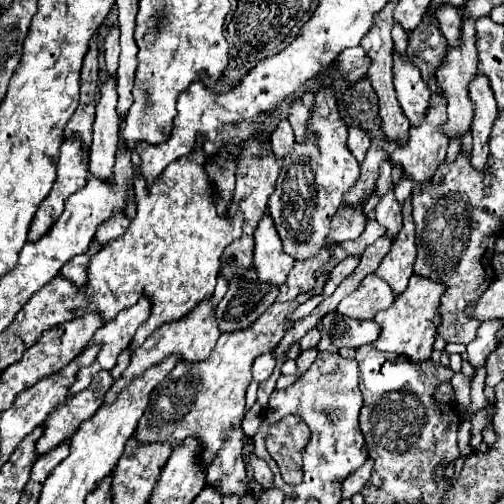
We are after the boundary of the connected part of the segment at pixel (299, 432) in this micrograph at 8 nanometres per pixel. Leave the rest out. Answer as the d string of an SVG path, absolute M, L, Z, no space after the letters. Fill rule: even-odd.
M286 416L272 424L266 436L266 448L278 462L282 478L288 484L300 484L303 480L302 451L310 439L310 428L298 416Z

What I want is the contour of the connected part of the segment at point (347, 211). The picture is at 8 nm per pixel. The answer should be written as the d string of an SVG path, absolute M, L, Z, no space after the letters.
M340 208L330 224L328 242L346 242L354 240L364 232L366 216L362 208Z

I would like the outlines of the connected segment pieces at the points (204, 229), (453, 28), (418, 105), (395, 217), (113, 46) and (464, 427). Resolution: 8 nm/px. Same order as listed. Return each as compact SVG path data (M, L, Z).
M200 140L190 156L172 162L150 188L142 176L136 176L136 218L130 222L124 236L106 244L88 264L88 306L76 310L74 316L98 312L106 324L114 320L120 310L136 304L140 298L148 298L152 304L150 318L138 328L130 350L142 346L142 342L162 324L182 320L196 310L202 300L212 296L220 256L242 232L242 220L238 216L220 218L216 214L212 186L204 172L204 164L206 156Z
M440 6L436 10L436 18L440 22L440 30L446 36L448 44L452 48L460 46L460 28L462 28L462 16L460 10L454 6Z
M394 56L394 86L398 102L412 126L422 124L430 108L430 88L422 80L420 70L402 56Z
M388 192L384 198L380 198L376 206L376 220L386 228L386 238L396 240L394 236L400 232L402 224L402 208L398 206L394 192Z
M114 26L104 42L104 58L106 58L106 68L110 76L116 76L116 68L118 68L118 56L120 56L120 44L118 44L118 36L120 30L118 26Z
M464 420L458 430L458 448L460 454L466 457L469 456L470 432L472 432L472 422Z

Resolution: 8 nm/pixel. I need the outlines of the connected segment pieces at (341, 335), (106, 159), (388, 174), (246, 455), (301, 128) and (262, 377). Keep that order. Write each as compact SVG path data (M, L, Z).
M336 310L322 318L322 326L338 348L360 348L364 344L372 344L380 334L380 326L374 320L354 320L340 316Z
M108 78L102 84L102 96L96 104L94 120L94 140L90 146L90 174L106 180L112 176L116 148L118 148L118 130L120 120L116 114L116 80Z
M382 162L380 166L380 178L378 178L378 184L376 184L376 194L378 198L384 196L384 192L388 192L388 188L394 190L394 180L392 180L392 166L390 162Z
M242 452L242 458L244 458L244 462L252 468L252 472L254 472L254 480L262 486L262 488L272 488L272 470L270 470L270 466L264 462L264 460L260 460L254 452Z
M304 94L302 98L298 98L292 108L290 108L290 124L294 128L294 136L296 142L304 142L308 140L308 120L312 114L312 104L314 104L314 96L312 94Z
M264 354L264 356L258 356L258 358L254 360L254 366L252 366L252 374L254 374L254 380L256 380L258 384L266 382L266 380L270 378L270 374L272 374L274 366L276 366L276 360L272 358L272 354Z

